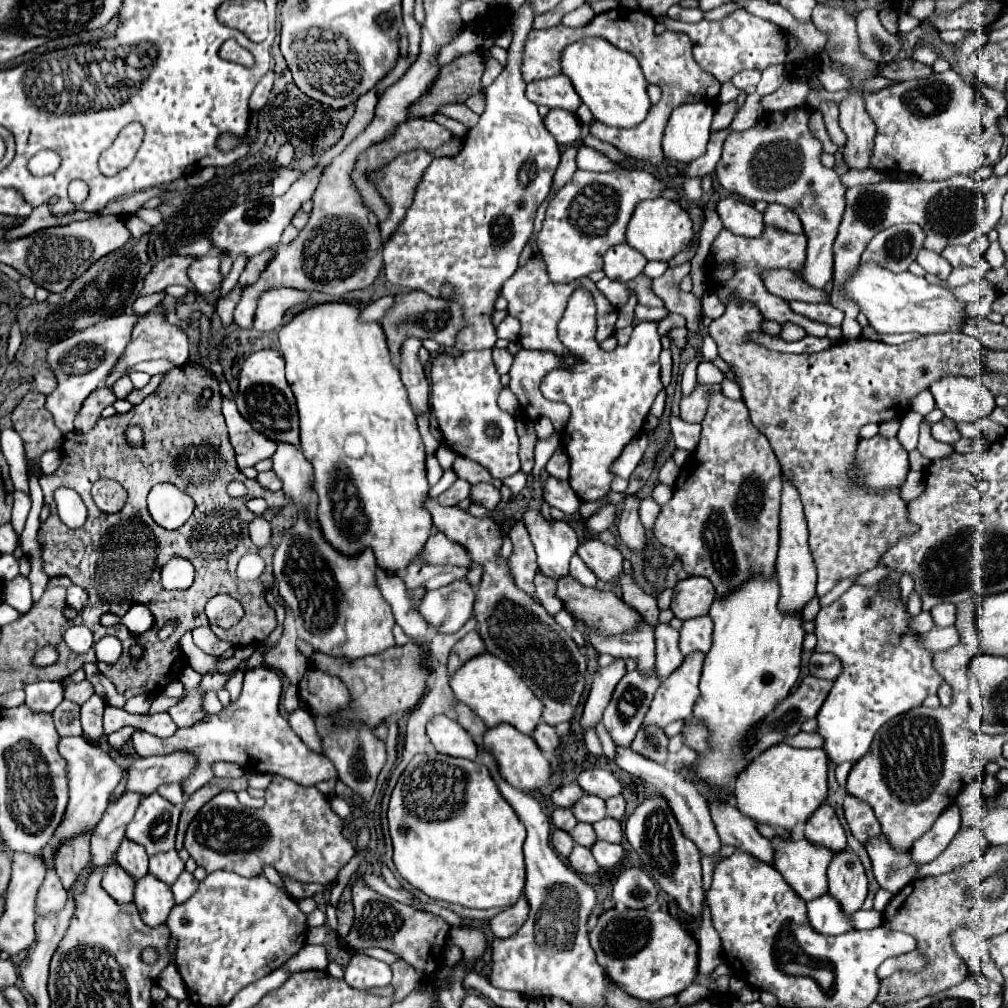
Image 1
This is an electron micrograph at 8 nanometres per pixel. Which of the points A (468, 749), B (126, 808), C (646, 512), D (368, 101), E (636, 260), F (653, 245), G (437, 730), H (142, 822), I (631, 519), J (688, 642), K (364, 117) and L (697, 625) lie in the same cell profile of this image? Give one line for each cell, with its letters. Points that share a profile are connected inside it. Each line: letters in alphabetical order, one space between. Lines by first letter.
A G
B
C
D K
E
F
H
I
J L

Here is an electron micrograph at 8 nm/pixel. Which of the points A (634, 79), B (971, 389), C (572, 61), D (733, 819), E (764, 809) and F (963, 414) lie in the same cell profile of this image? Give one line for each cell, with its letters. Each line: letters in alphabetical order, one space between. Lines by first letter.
A C
B F
D
E

